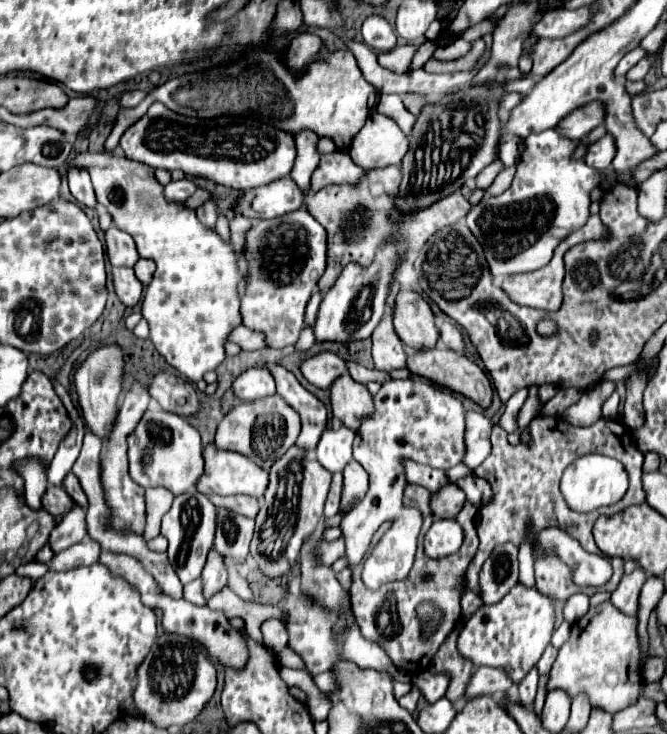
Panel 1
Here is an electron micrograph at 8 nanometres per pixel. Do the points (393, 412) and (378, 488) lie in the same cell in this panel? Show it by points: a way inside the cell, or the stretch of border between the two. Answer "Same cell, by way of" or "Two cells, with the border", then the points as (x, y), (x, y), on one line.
Same cell, by way of (387, 450)

